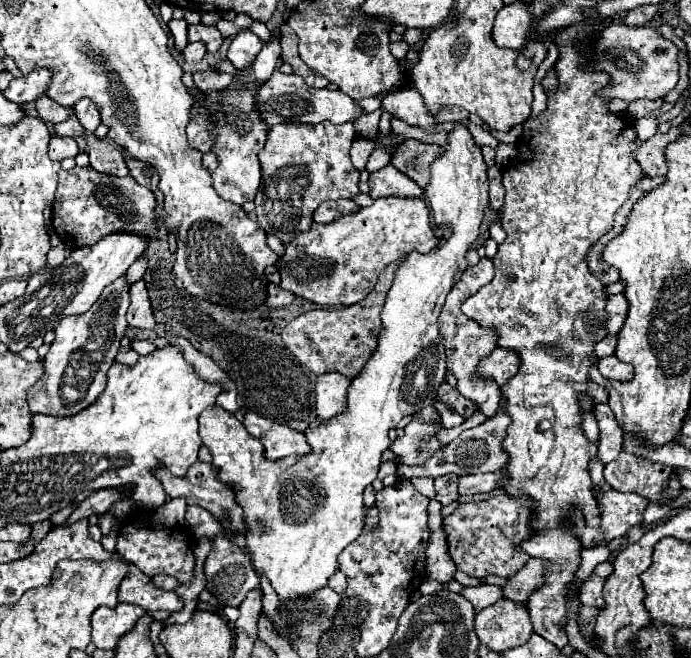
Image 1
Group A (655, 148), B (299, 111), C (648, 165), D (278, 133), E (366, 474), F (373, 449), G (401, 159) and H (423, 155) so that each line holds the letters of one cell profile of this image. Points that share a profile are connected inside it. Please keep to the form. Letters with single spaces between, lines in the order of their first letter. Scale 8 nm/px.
A C
B
D
E F
G H

